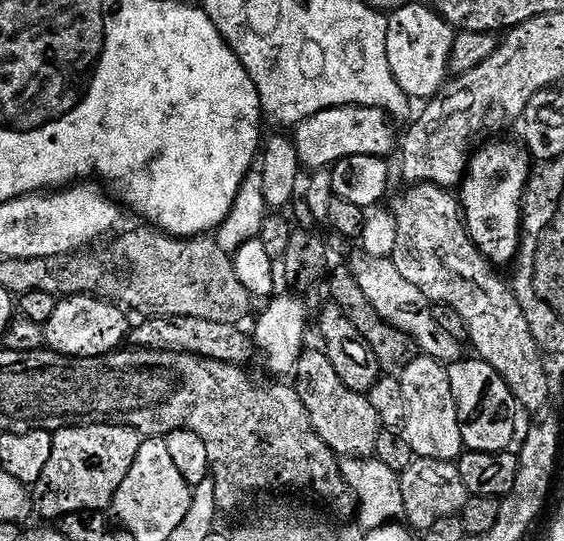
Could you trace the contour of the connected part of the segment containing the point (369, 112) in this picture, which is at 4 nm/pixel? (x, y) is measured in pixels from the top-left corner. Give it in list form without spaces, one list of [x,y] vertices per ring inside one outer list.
[[[340,105],[337,109],[328,109],[327,111],[319,111],[315,115],[308,117],[306,121],[302,121],[296,126],[295,142],[298,149],[298,159],[300,164],[309,171],[325,171],[330,167],[342,161],[344,157],[354,157],[355,155],[367,155],[368,157],[388,158],[389,152],[394,152],[395,141],[393,145],[393,129],[390,118],[384,109],[372,109],[371,107],[363,107],[362,105]]]

